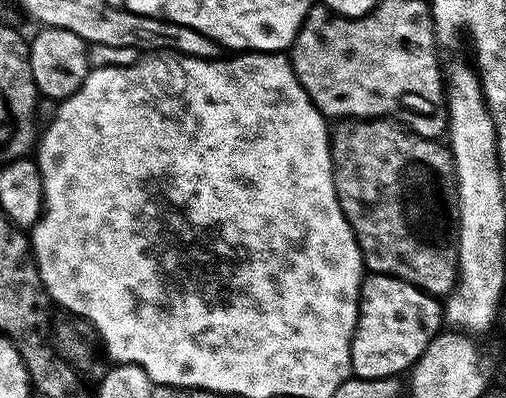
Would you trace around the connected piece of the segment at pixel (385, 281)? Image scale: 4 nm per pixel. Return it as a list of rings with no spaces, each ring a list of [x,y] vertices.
[[[365,275],[360,286],[360,312],[352,335],[352,376],[358,380],[386,380],[407,373],[441,330],[442,304],[437,297],[393,276]]]

